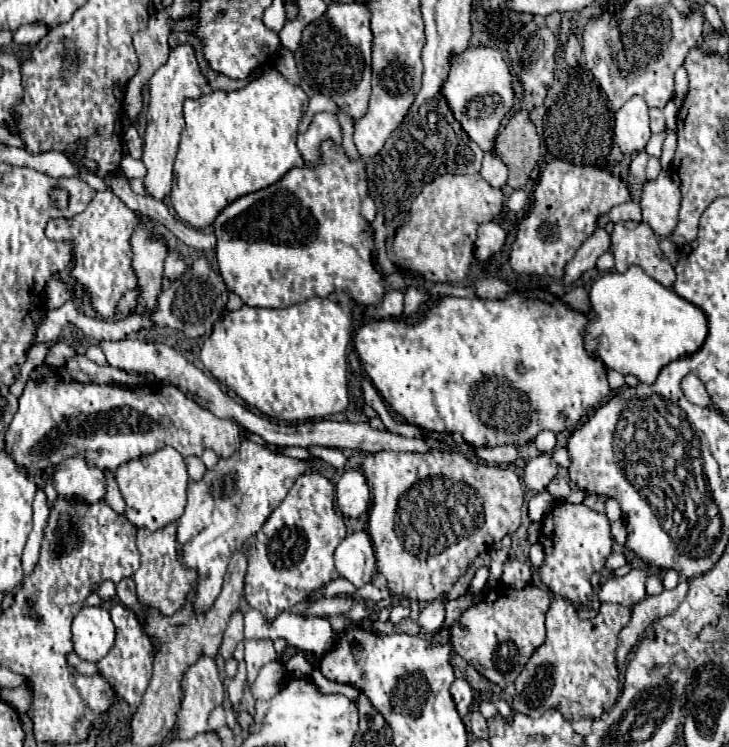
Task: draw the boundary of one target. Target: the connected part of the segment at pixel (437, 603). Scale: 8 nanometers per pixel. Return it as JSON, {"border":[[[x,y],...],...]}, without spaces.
{"border":[[[433,599],[421,609],[421,615],[419,615],[421,631],[439,629],[443,621],[445,621],[445,601],[443,599]]]}

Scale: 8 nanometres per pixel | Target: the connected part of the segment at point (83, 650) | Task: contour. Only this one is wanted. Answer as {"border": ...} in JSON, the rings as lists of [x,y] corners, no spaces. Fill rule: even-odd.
{"border":[[[83,607],[73,619],[75,653],[91,663],[101,661],[115,643],[115,625],[105,607]]]}

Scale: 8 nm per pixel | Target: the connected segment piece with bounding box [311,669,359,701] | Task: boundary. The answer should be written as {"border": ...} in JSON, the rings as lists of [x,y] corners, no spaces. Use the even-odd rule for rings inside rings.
{"border":[[[319,669],[311,671],[311,681],[325,695],[345,695],[345,697],[349,697],[353,701],[357,701],[357,697],[359,697],[359,691],[353,689],[353,687],[349,687],[349,685],[337,685],[333,681],[325,681],[325,677],[321,677],[321,671]]]}

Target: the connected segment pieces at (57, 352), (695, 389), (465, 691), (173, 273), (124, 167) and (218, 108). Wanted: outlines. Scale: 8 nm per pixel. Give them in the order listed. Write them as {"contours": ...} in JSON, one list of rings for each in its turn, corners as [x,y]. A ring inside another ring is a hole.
{"contours":[[[[59,341],[55,345],[51,345],[49,349],[49,355],[45,357],[45,363],[55,369],[55,367],[61,367],[69,357],[75,355],[75,349],[71,345],[65,345],[65,341]]],[[[693,375],[685,377],[683,383],[681,383],[681,387],[683,387],[685,397],[687,397],[691,403],[701,405],[701,407],[707,407],[707,393],[705,393],[705,387],[701,385],[701,381],[699,381],[697,377],[693,377]]],[[[457,677],[455,683],[451,685],[451,695],[453,695],[453,701],[457,705],[457,711],[461,717],[465,717],[469,713],[469,707],[471,707],[471,701],[473,701],[473,689],[471,685],[467,683],[465,677]]],[[[175,249],[175,251],[169,251],[167,259],[165,259],[165,277],[169,277],[171,281],[177,279],[183,271],[187,269],[187,263],[185,263],[185,255]]],[[[125,155],[125,157],[121,159],[121,163],[119,163],[119,173],[127,175],[127,179],[142,179],[143,175],[146,175],[146,168],[144,165],[141,165],[139,161],[135,161],[133,157]]],[[[277,69],[265,71],[253,79],[247,87],[237,91],[211,91],[199,99],[185,101],[185,129],[181,131],[181,145],[175,159],[175,181],[171,191],[171,203],[175,213],[195,229],[203,229],[215,221],[215,217],[235,199],[247,193],[255,193],[277,183],[293,167],[303,167],[303,159],[297,151],[297,123],[307,111],[309,97],[299,85],[287,81]]]]}

